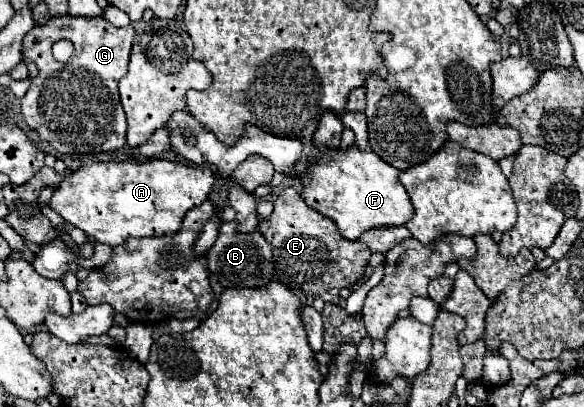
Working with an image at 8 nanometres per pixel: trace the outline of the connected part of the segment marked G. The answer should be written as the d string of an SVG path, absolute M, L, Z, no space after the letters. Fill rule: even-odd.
M53 17L47 25L37 25L29 35L23 39L23 55L29 57L37 69L39 75L31 81L29 91L21 99L21 113L31 129L39 133L41 139L45 139L55 151L69 153L69 155L85 155L85 153L101 153L101 151L117 151L125 147L125 113L119 101L117 83L121 77L127 75L127 63L129 63L133 45L135 29L129 27L115 27L105 17ZM67 39L73 43L75 51L73 57L67 63L59 63L51 55L51 47L55 41Z

